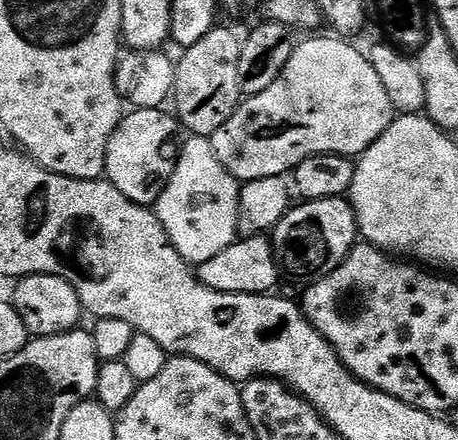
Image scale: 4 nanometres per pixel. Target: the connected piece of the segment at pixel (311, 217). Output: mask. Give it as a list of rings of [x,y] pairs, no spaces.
[[[347,198],[310,199],[293,206],[277,223],[270,235],[276,265],[285,276],[308,285],[323,275],[334,273],[358,243],[356,214]]]

